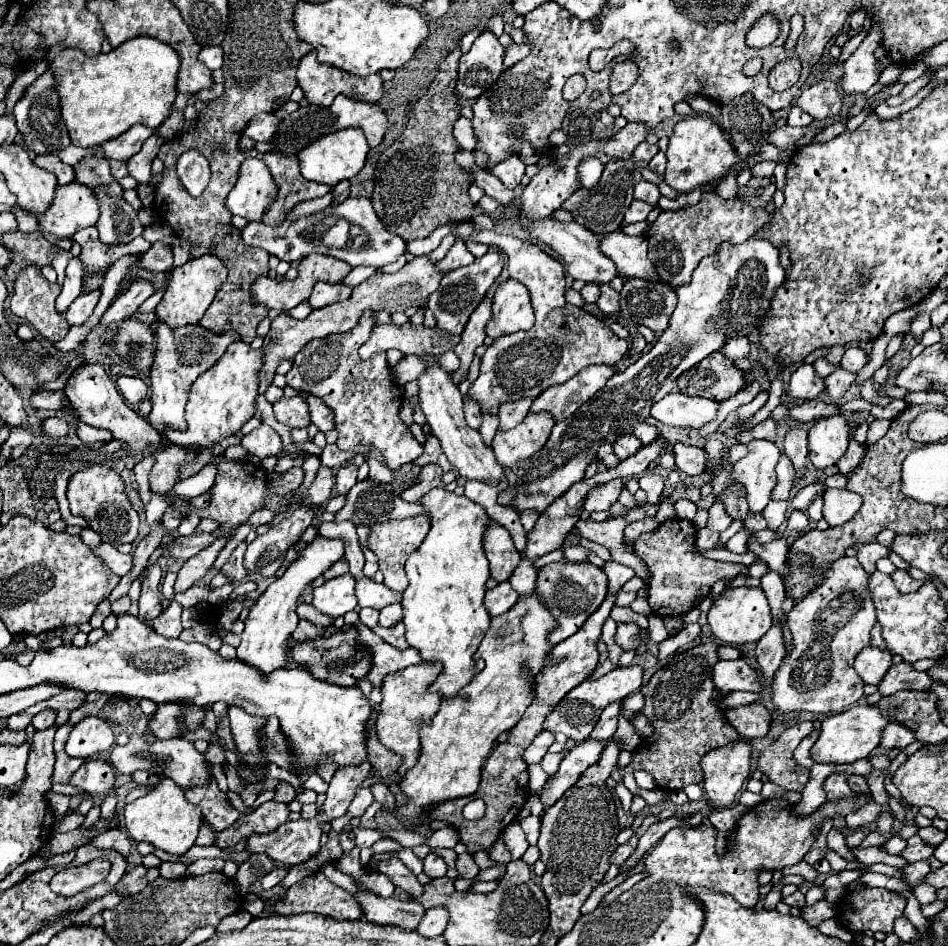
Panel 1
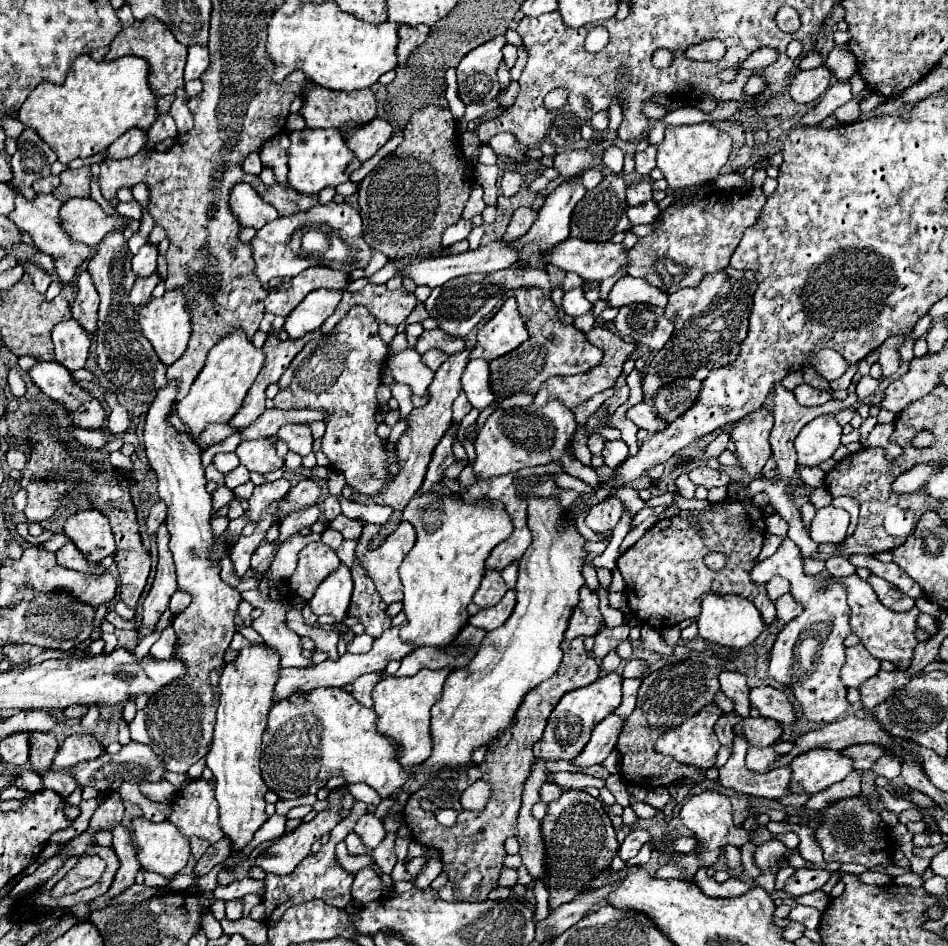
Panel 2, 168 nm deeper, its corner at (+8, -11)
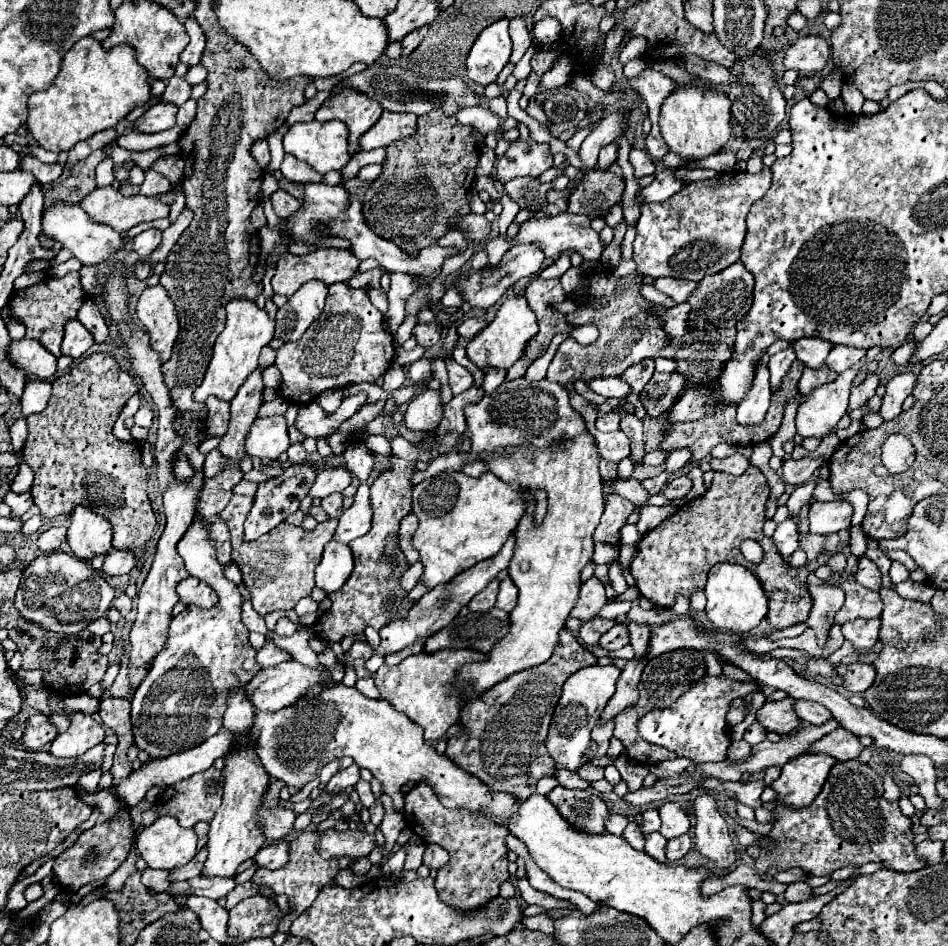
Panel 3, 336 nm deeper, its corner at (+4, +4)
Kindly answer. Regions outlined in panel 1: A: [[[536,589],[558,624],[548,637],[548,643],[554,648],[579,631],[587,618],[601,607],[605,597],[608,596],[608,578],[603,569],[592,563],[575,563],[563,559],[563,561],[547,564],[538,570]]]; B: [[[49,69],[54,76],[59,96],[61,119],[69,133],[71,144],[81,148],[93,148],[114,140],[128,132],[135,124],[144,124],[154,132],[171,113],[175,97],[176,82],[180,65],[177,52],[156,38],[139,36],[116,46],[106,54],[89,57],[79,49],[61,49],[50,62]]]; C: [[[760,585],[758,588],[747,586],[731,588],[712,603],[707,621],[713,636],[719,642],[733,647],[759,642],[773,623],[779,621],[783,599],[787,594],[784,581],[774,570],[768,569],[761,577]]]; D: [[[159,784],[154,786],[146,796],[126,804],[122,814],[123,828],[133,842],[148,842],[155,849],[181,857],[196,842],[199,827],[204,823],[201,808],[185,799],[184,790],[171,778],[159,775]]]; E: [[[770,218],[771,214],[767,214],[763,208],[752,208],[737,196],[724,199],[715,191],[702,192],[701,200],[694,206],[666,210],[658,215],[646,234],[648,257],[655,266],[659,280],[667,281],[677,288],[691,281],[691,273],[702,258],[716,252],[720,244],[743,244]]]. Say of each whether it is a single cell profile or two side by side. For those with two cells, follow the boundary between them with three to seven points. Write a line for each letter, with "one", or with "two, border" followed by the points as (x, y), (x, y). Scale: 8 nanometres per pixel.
A: one
B: one
C: two, border (760, 586), (768, 604), (775, 621)
D: one
E: one

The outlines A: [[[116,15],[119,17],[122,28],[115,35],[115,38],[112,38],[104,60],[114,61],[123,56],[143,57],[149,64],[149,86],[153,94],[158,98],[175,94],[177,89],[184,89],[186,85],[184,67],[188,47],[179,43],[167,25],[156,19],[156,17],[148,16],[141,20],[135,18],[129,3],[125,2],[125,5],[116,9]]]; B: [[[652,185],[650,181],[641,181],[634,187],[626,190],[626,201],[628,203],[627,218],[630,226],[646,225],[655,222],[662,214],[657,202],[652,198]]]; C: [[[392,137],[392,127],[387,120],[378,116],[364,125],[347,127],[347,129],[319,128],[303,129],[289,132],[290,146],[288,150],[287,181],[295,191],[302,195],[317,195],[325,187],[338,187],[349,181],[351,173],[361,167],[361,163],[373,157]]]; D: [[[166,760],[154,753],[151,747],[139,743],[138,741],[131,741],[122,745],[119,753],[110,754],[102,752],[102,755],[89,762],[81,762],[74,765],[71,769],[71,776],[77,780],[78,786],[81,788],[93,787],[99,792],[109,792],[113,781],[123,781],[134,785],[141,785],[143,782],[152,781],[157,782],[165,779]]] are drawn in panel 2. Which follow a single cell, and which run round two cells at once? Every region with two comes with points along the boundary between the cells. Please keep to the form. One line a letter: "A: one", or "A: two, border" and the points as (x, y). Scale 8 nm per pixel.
A: one
B: two, border (652, 198), (642, 205), (628, 206)
C: two, border (343, 130), (343, 138), (346, 144), (361, 162)
D: one

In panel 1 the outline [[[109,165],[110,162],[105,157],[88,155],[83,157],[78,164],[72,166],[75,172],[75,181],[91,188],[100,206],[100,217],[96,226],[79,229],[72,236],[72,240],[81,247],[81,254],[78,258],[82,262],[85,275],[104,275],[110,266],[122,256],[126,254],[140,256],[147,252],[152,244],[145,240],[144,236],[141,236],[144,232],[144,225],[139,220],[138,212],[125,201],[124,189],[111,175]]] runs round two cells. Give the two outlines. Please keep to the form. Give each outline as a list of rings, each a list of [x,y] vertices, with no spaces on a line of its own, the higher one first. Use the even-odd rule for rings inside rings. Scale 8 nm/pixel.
[[[88,155],[72,167],[75,172],[75,181],[91,188],[99,203],[100,217],[96,224],[99,240],[107,246],[129,244],[133,239],[141,236],[144,232],[144,225],[139,220],[138,212],[125,201],[123,197],[124,189],[111,175],[109,165],[110,162],[105,157],[99,158],[96,155]]]
[[[88,226],[88,228],[79,229],[72,240],[81,247],[79,260],[84,267],[85,275],[104,275],[122,256],[137,255],[140,256],[151,246],[151,242],[139,236],[133,239],[129,244],[116,244],[107,246],[102,244],[98,238],[98,230],[96,226]]]

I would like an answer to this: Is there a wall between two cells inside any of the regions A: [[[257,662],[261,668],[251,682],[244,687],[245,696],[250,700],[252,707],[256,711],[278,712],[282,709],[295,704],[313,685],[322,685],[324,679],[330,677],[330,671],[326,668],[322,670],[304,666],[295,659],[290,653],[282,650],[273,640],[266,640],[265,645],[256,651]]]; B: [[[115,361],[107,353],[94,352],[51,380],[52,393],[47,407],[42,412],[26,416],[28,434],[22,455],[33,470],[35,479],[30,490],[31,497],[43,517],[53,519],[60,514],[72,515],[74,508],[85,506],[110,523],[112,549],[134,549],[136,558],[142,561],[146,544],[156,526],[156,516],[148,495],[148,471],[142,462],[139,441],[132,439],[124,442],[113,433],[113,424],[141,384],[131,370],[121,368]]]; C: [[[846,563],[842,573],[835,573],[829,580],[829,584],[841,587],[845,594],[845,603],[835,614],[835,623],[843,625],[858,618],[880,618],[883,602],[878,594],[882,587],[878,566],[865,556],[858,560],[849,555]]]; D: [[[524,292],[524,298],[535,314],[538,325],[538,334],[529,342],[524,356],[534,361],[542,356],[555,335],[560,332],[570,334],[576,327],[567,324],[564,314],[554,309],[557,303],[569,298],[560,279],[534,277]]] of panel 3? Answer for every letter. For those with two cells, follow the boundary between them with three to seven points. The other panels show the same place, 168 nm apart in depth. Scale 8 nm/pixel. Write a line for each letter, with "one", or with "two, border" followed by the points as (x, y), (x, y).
A: two, border (291, 659), (271, 666), (261, 667)
B: one
C: two, border (858, 560), (853, 577), (862, 586), (869, 587), (877, 592)
D: one

